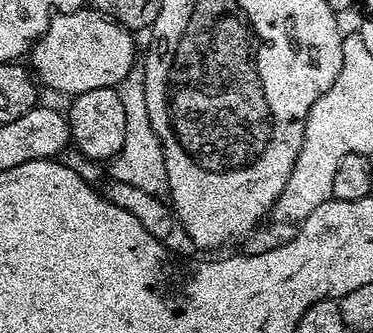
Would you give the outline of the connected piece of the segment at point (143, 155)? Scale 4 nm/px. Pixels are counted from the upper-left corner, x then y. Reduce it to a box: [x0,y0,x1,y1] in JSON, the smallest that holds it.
[108,69,167,195]

